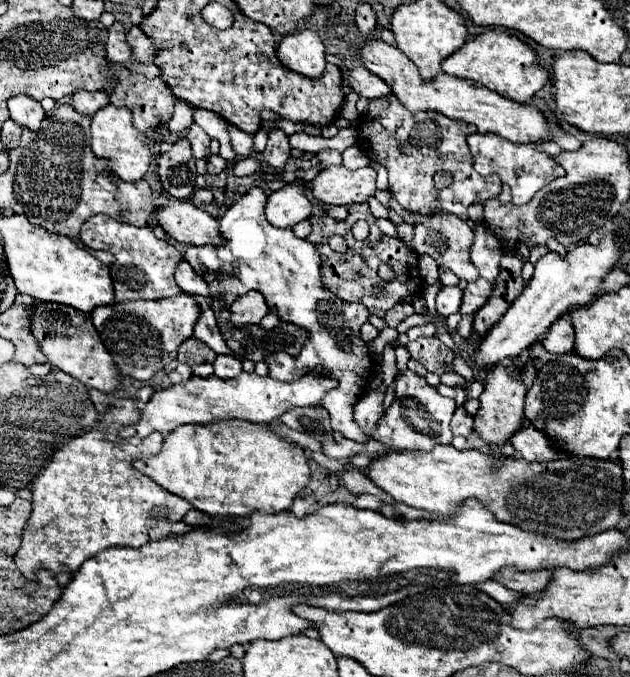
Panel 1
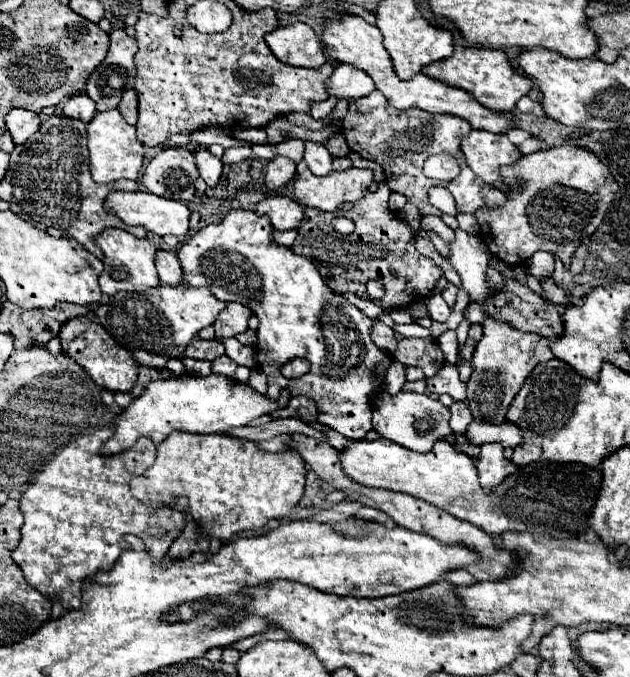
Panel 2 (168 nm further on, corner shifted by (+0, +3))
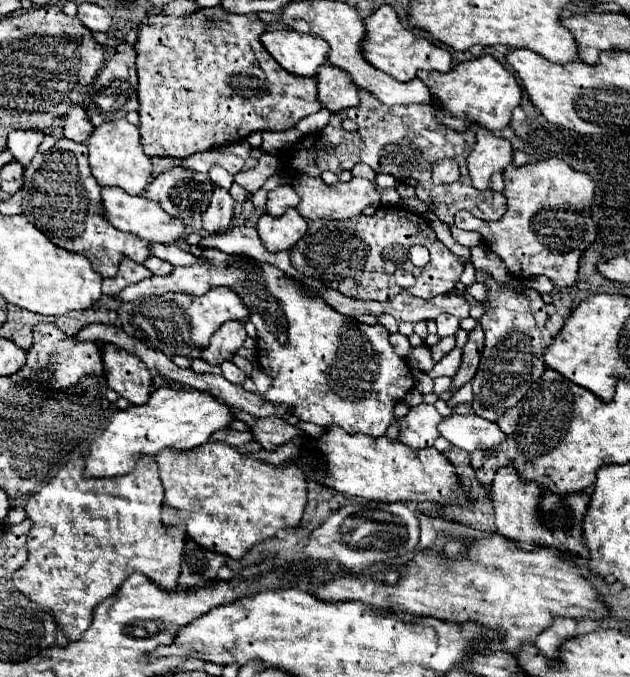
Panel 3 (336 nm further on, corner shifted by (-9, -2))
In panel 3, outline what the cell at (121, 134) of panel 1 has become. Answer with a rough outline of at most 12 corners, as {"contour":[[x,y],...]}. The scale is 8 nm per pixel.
{"contour":[[126,118],[86,142],[100,186],[140,194],[152,176],[140,132]]}

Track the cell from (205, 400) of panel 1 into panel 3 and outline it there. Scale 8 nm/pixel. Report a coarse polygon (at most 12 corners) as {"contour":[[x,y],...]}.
{"contour":[[152,392],[118,410],[84,472],[128,474],[140,454],[192,450],[230,428],[210,392]]}

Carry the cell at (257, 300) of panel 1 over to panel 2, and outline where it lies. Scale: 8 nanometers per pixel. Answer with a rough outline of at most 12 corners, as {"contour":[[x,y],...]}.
{"contour":[[229,303],[213,323],[215,339],[247,331],[249,309]]}

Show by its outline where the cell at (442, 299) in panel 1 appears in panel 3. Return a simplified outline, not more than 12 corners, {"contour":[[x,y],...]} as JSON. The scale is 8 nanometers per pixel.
{"contour":[[450,314],[436,318],[438,336],[452,336],[458,330],[458,320]]}

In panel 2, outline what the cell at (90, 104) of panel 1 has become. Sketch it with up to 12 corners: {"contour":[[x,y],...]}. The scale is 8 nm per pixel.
{"contour":[[85,93],[65,101],[65,117],[89,123],[95,103]]}

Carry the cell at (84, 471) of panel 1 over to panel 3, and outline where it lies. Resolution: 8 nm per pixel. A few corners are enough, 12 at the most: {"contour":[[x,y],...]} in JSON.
{"contour":[[152,456],[64,464],[26,502],[14,586],[80,640],[132,572],[178,586]]}

